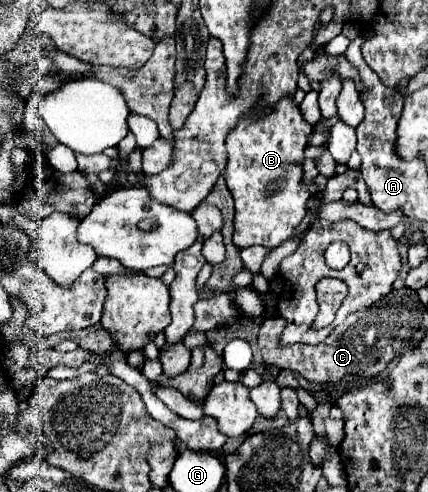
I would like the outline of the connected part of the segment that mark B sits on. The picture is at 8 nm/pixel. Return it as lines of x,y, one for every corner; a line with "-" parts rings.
288,96
288,100
280,100
264,120
252,120
248,116
228,134
228,164
224,178
234,198
236,248
242,250
260,244
272,250
288,240
306,216
304,204
310,192
302,182
302,174
310,132
312,126
304,122
300,108
292,102
292,96

